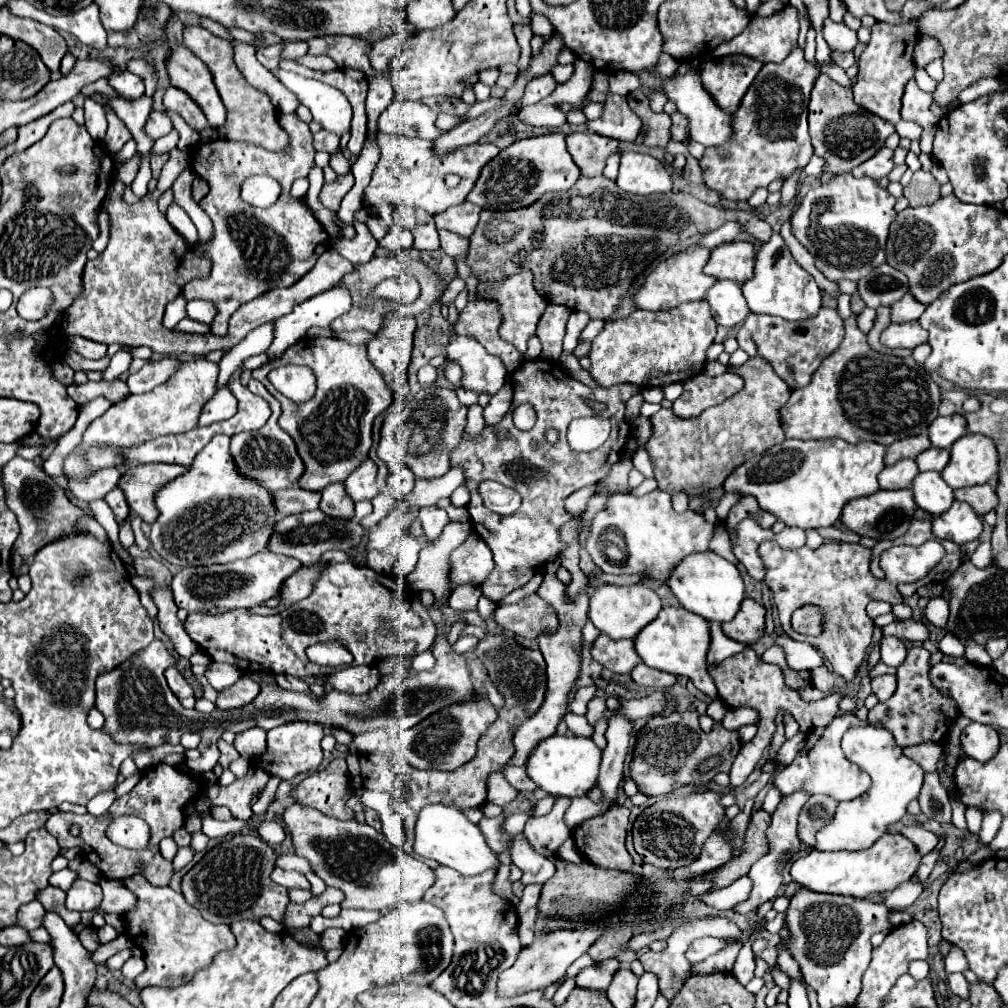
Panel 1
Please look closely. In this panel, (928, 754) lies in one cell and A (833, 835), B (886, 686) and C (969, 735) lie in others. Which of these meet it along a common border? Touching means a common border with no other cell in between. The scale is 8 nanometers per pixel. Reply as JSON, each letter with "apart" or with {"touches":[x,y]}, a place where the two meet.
{"A":{"touches":[913,760]},"B":"apart","C":"apart"}

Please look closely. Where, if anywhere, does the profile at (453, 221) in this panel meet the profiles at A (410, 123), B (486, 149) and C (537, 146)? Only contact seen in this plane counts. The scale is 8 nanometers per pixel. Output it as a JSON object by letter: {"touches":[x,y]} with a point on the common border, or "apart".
{"A":"apart","B":{"touches":[450,207]},"C":{"touches":[474,203]}}

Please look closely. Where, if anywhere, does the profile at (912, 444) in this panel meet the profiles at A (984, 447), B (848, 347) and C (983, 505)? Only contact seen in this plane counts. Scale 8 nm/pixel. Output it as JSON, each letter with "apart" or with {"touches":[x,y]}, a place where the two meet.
{"A":"apart","B":{"touches":[906,437]},"C":"apart"}

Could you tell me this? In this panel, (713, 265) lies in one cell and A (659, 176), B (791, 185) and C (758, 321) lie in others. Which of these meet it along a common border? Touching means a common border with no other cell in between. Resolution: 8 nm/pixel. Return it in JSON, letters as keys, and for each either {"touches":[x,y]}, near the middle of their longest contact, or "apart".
{"A":"apart","B":"apart","C":"apart"}

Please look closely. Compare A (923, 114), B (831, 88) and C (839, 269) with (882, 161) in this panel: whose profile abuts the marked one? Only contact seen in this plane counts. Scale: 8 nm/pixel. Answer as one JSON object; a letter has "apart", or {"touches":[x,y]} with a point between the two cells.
{"A":"apart","B":{"touches":[868,158]},"C":{"touches":[863,177]}}

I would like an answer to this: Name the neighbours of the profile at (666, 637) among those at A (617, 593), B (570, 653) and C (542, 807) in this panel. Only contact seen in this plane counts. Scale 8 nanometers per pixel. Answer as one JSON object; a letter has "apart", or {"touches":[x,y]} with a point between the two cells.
{"A":{"touches":[648,623]},"B":"apart","C":"apart"}

